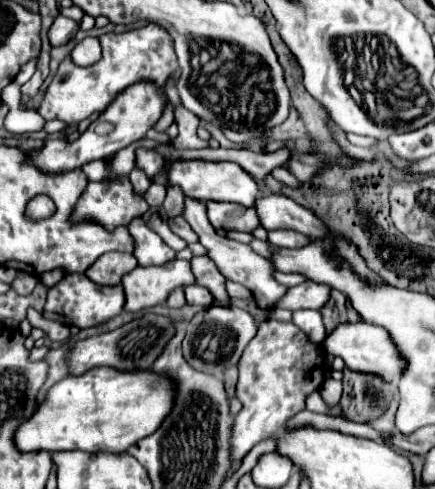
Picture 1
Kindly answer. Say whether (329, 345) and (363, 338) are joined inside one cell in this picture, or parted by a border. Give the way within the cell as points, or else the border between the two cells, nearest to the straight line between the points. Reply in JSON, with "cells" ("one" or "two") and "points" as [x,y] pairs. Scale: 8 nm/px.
{"cells":"one","points":[[346,338]]}

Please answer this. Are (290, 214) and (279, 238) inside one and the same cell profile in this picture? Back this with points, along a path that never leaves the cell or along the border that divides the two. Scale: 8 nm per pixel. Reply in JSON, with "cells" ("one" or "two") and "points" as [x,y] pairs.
{"cells":"two","points":[[268,231],[278,229],[300,230],[300,233],[308,234],[313,240]]}

